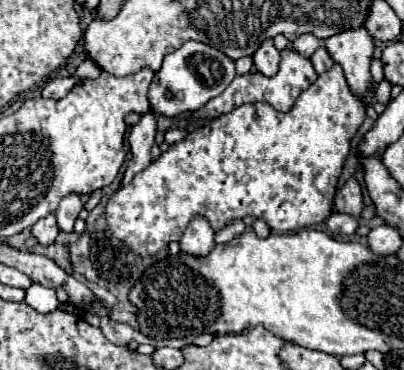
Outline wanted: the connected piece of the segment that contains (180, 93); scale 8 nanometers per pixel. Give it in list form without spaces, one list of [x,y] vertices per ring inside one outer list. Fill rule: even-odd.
[[[186,41],[180,49],[166,55],[160,71],[154,73],[154,81],[148,91],[150,109],[166,117],[176,117],[186,111],[198,111],[210,99],[218,97],[234,77],[234,61],[226,57],[222,51],[200,41]]]

